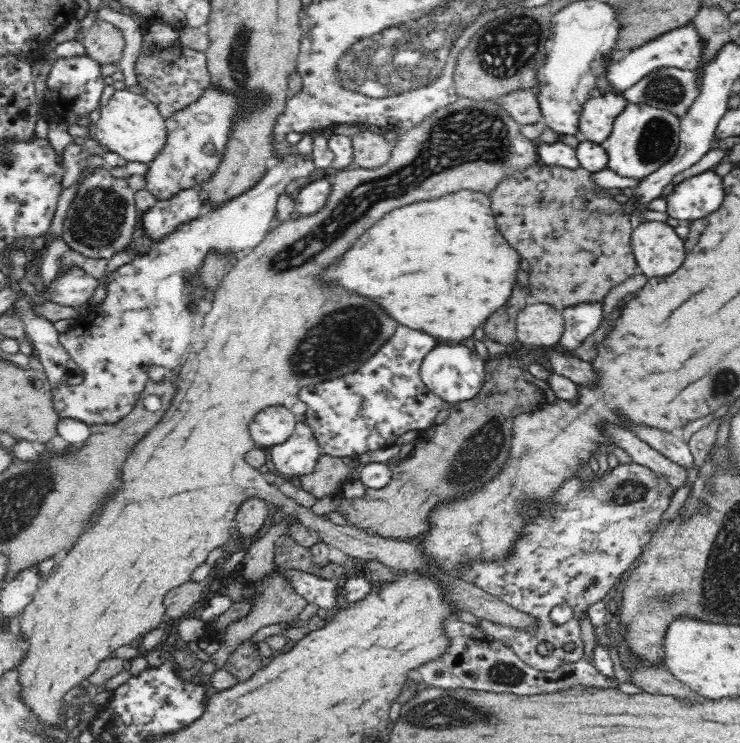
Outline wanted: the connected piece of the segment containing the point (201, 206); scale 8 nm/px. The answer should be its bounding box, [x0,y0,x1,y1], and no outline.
[142,188,210,245]

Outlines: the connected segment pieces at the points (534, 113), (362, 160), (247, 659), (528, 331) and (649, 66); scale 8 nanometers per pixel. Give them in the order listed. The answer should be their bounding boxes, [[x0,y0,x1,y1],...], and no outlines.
[[498,89,542,125],[351,130,393,169],[223,639,266,680],[516,301,565,346],[605,22,706,93]]

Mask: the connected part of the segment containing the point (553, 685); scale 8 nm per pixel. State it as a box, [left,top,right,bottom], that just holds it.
[418,620,618,696]

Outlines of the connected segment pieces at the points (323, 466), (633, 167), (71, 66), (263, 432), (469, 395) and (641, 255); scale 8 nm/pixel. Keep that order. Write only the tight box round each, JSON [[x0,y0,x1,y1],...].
[[300,454,360,499],[600,103,681,180],[39,55,108,125],[250,405,298,448],[420,344,485,403],[630,220,686,279]]

